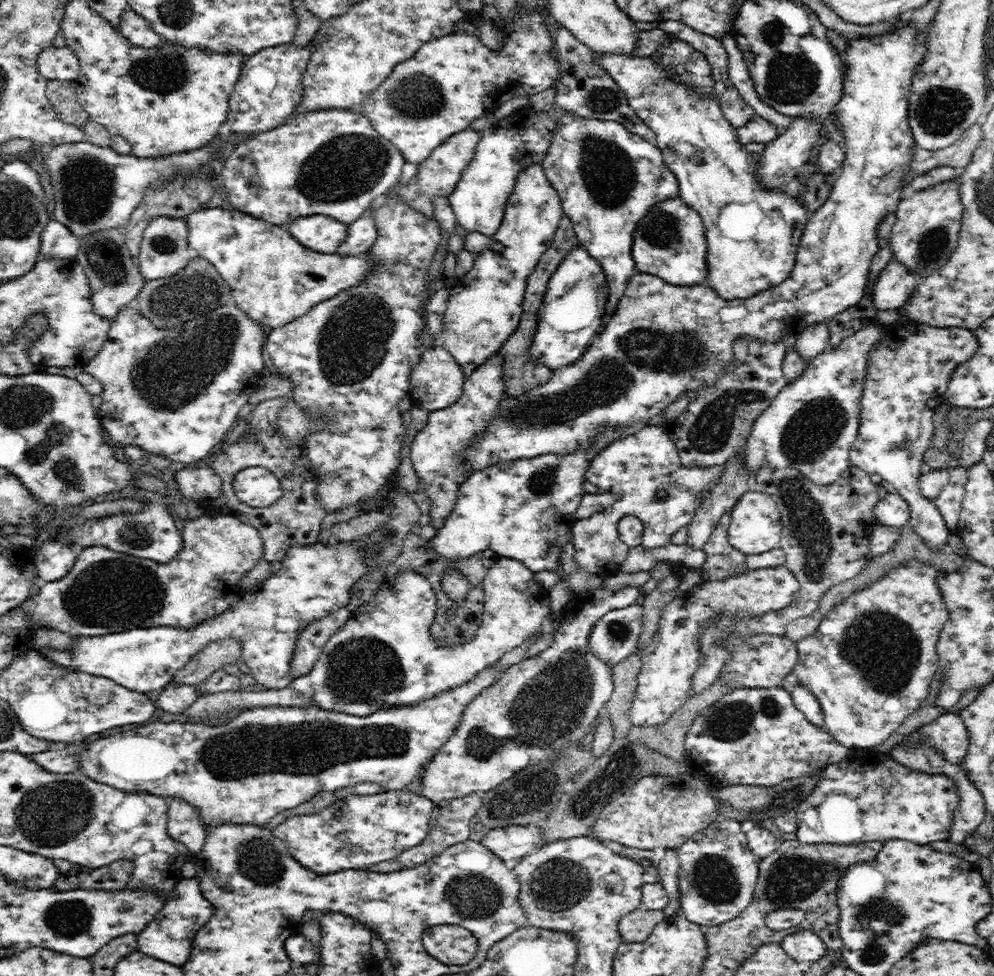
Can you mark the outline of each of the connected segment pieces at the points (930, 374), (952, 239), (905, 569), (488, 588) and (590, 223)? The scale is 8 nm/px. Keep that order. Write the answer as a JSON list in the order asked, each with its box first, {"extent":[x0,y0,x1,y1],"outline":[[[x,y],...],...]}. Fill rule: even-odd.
[{"extent":[849,321,978,551],"outline":[[[918,321],[883,325],[885,337],[867,356],[867,374],[862,402],[858,438],[849,453],[852,467],[877,474],[902,495],[910,506],[912,528],[928,545],[941,551],[951,531],[935,506],[935,499],[921,494],[919,478],[925,469],[924,456],[934,433],[932,399],[944,400],[952,374],[958,364],[974,356],[978,339],[974,331],[962,327],[933,327]]]},{"extent":[890,176,962,278],"outline":[[[958,176],[940,184],[916,191],[911,198],[900,199],[895,207],[896,222],[890,234],[890,251],[896,261],[904,264],[920,278],[938,271],[956,250],[962,224],[962,201]]]},{"extent":[793,560,949,750],"outline":[[[917,560],[898,564],[882,578],[852,592],[830,608],[816,632],[796,642],[799,656],[793,673],[818,699],[824,713],[822,729],[840,744],[852,750],[878,746],[888,740],[920,704],[924,704],[930,682],[940,669],[936,646],[940,631],[949,619],[949,610],[939,587],[941,572],[932,564]]]},{"extent":[289,556,560,716],"outline":[[[500,556],[490,566],[485,576],[484,612],[476,636],[458,646],[443,646],[432,638],[430,626],[434,624],[437,595],[431,582],[421,572],[404,570],[396,576],[386,577],[377,595],[365,605],[360,605],[327,641],[322,654],[304,676],[295,678],[289,686],[313,700],[314,704],[334,712],[345,712],[354,716],[368,716],[377,710],[414,705],[422,700],[438,696],[450,688],[470,682],[486,666],[492,666],[508,651],[520,647],[528,638],[550,634],[557,628],[560,614],[550,609],[550,590],[535,579],[523,562]]]},{"extent":[542,112,679,333],"outline":[[[560,112],[554,136],[550,140],[550,148],[546,152],[542,166],[546,177],[562,201],[564,215],[570,217],[572,221],[579,244],[598,261],[606,275],[608,298],[606,298],[606,314],[603,317],[602,327],[598,328],[599,333],[616,312],[628,281],[633,275],[632,270],[635,264],[632,259],[632,244],[634,244],[632,236],[638,222],[646,216],[646,212],[654,204],[679,196],[678,179],[666,166],[662,151],[657,145],[630,132],[619,122],[582,118],[571,112]]]}]

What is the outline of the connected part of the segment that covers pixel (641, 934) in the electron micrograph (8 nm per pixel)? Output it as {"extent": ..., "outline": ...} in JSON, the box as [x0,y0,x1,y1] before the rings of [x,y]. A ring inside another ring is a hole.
{"extent":[618,906,667,942],"outline":[[[640,906],[622,918],[618,924],[618,931],[626,942],[643,942],[667,915],[662,909],[652,910]]]}

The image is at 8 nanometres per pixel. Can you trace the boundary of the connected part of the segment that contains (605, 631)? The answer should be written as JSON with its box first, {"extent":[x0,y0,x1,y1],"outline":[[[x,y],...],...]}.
{"extent":[590,601,643,666],"outline":[[[640,601],[620,610],[607,612],[590,630],[591,652],[614,666],[637,650],[643,607]]]}

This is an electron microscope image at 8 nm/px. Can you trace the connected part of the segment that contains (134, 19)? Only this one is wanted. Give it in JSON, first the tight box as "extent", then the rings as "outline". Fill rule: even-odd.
{"extent":[120,7,163,48],"outline":[[[128,7],[120,17],[120,32],[128,42],[142,48],[161,46],[163,38],[152,31],[146,19]]]}

